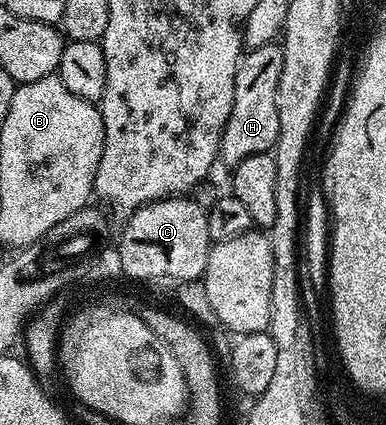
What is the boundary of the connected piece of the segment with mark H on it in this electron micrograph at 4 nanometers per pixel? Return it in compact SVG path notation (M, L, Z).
M281 43L265 44L251 48L238 62L236 90L232 102L232 114L224 126L218 154L221 163L233 166L252 158L252 154L270 152L280 134L280 114L276 110L276 86L280 86L280 70L284 66Z

